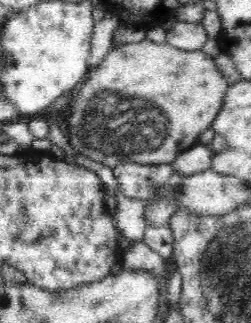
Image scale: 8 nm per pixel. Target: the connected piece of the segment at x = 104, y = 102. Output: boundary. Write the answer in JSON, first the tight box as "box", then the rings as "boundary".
{"box":[68,38,229,169],"boundary":[[[146,38],[139,42],[118,46],[110,50],[104,61],[92,69],[86,80],[74,92],[74,99],[71,104],[72,115],[68,119],[69,149],[79,155],[88,157],[88,159],[92,159],[92,161],[96,161],[96,163],[102,163],[102,165],[106,165],[110,169],[114,169],[116,165],[126,161],[140,165],[171,163],[180,153],[198,143],[200,135],[211,128],[220,108],[224,105],[224,97],[226,97],[229,87],[228,80],[216,68],[214,59],[206,56],[204,51],[200,49],[198,51],[184,51],[183,49],[176,49],[166,42],[156,44]]]}

